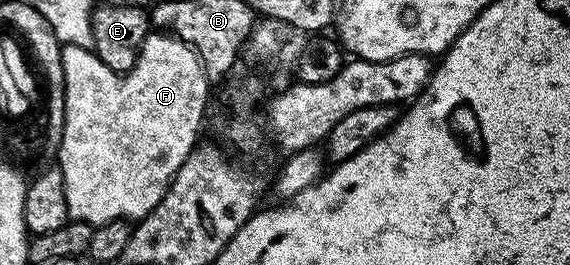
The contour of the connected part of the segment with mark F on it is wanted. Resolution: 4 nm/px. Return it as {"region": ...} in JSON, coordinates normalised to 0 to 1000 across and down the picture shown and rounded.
{"region":[[[282,113],[263,117],[260,143],[251,158],[244,189],[244,219],[228,272],[204,272],[195,264],[170,215],[168,196],[139,174],[112,170],[107,185],[107,230],[111,234],[111,294],[114,298],[114,472],[111,475],[111,521],[107,555],[98,562],[98,615],[104,623],[114,691],[118,732],[118,792],[123,830],[144,830],[149,845],[186,845],[196,830],[225,830],[239,838],[249,830],[260,800],[272,792],[286,747],[286,732],[304,683],[304,660],[321,626],[321,611],[339,577],[349,540],[346,509],[353,498],[353,449],[360,438],[360,389],[367,377],[367,328],[370,306],[360,283],[360,257],[353,223],[346,211],[346,185],[321,162],[302,128],[291,128]]]}

